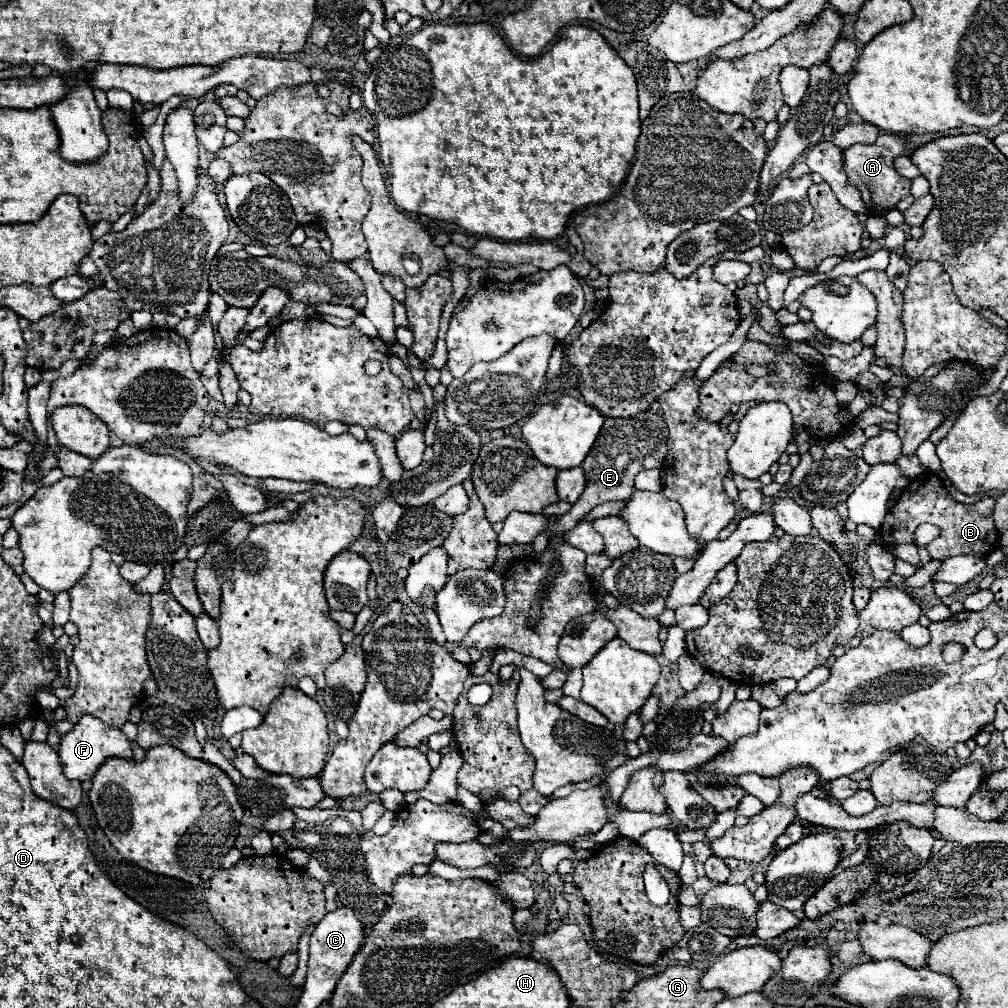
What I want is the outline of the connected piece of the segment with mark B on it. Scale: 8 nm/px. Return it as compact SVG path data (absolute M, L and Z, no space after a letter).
M922 473L916 477L900 495L896 505L888 511L884 525L880 529L880 537L888 547L900 545L900 543L914 543L914 531L920 523L932 523L940 529L940 535L928 545L932 559L946 559L954 555L976 555L986 557L996 545L998 545L998 531L992 521L994 511L994 499L982 497L974 505L964 505L952 499L948 489L944 487L942 479L936 473Z

